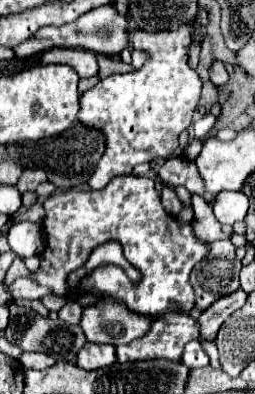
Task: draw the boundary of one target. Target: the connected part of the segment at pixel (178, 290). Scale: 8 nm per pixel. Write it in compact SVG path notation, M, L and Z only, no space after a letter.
M133 174L117 176L109 182L109 186L105 186L103 190L97 190L97 192L95 190L89 190L89 192L67 190L67 192L53 194L43 202L43 208L45 208L43 232L45 232L47 244L39 256L41 264L39 264L37 272L33 274L37 284L51 288L53 294L65 296L65 290L69 290L67 278L69 278L71 270L81 268L87 262L93 248L97 248L109 240L117 240L123 246L125 258L141 272L141 282L137 282L137 286L133 286L133 282L129 282L127 274L119 266L99 266L97 270L93 270L93 274L85 276L85 282L81 282L81 286L89 286L89 290L97 290L97 294L105 294L105 298L123 302L135 314L153 316L153 318L165 316L171 312L189 314L195 308L195 294L189 284L189 272L197 262L201 262L201 258L205 258L205 254L209 254L209 244L195 236L191 222L183 224L179 218L165 212L165 208L161 204L161 194L155 190L153 180L143 178L143 176L133 176Z

